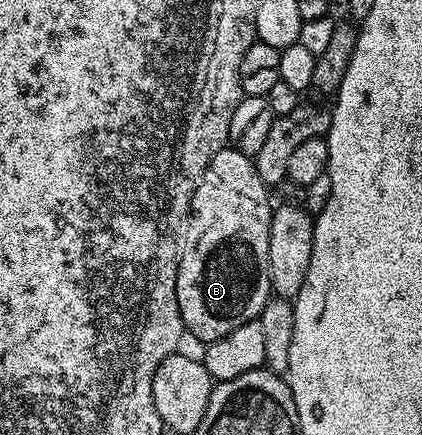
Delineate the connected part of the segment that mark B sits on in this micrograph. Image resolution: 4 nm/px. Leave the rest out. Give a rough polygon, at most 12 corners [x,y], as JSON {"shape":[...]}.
{"shape":[[217,151],[195,186],[175,290],[210,343],[272,296],[273,204]]}

